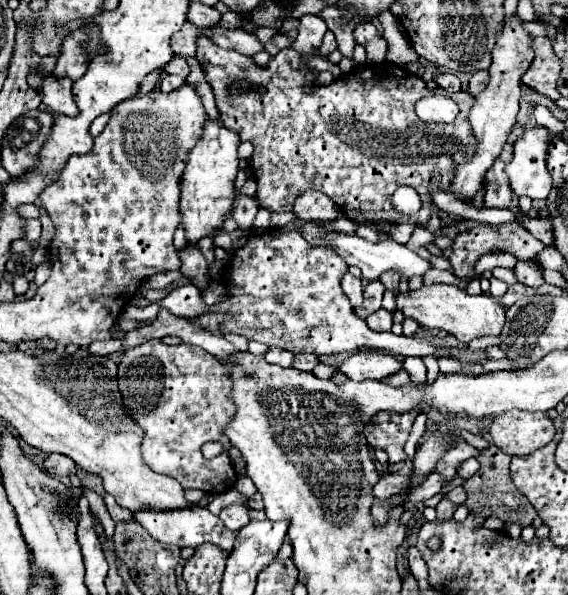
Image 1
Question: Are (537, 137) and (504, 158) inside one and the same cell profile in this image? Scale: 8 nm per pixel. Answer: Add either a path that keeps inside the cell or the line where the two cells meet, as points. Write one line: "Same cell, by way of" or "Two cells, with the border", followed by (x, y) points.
Two cells, with the border (513, 192), (510, 188), (509, 176), (506, 174), (505, 167), (506, 164), (512, 161), (514, 144), (522, 138), (526, 126)

